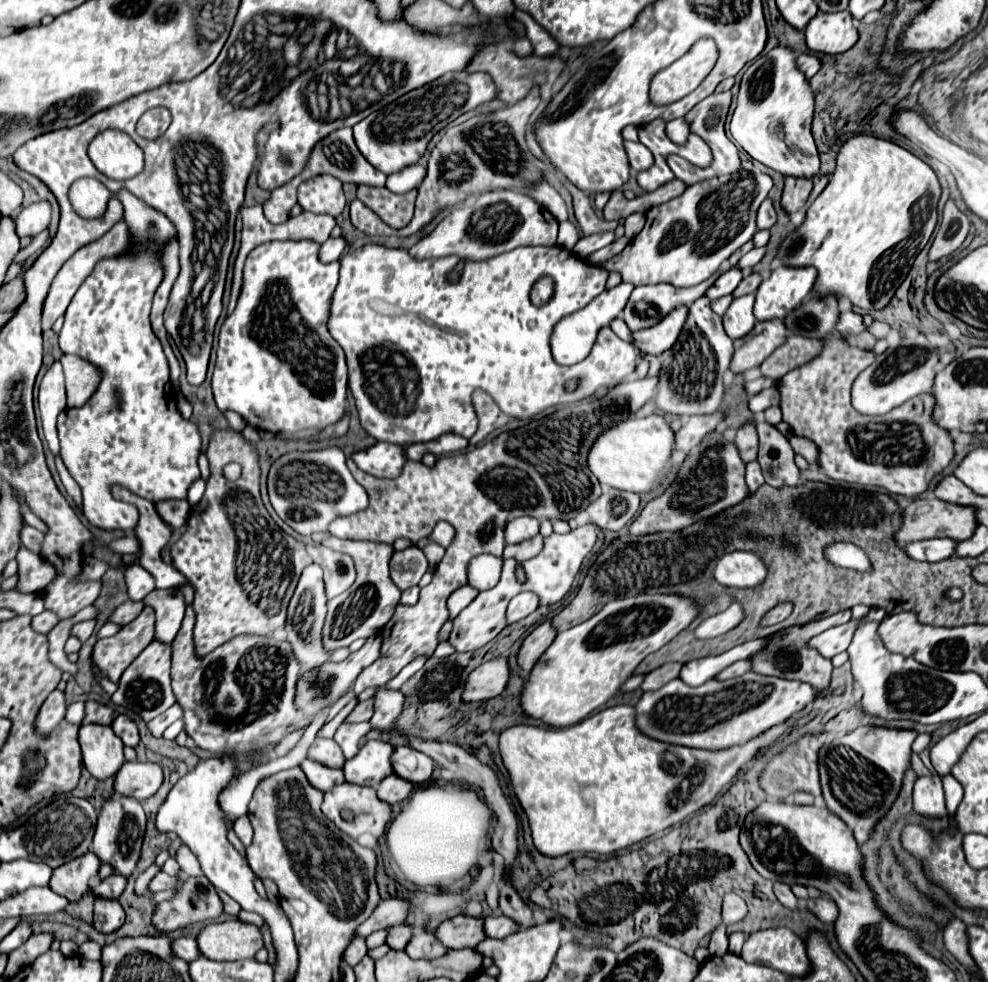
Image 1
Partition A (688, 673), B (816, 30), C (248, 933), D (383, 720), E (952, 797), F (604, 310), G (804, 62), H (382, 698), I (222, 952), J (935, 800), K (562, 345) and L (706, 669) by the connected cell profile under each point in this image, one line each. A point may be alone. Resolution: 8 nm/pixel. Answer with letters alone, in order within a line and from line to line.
A L
B
C I
D H
E
F K
G
J

